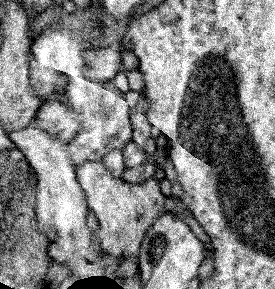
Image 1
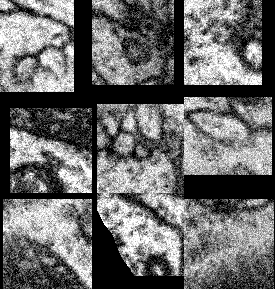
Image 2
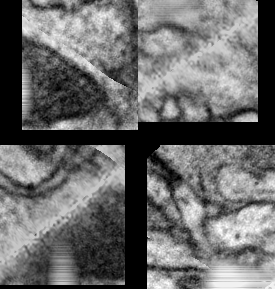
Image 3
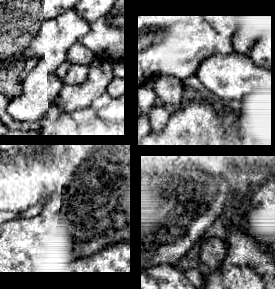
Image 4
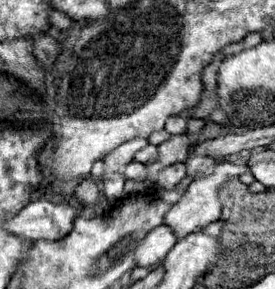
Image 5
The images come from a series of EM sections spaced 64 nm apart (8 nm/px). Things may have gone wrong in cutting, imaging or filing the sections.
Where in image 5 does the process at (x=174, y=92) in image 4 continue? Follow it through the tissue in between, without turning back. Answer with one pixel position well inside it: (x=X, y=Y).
(x=84, y=191)

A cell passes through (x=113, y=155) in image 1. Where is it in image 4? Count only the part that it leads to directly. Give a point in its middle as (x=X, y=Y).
(x=78, y=54)

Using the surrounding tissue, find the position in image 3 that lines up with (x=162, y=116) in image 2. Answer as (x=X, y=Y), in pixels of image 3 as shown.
(x=206, y=94)

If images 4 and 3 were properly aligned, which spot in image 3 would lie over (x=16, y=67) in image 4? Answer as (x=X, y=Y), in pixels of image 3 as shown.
(x=242, y=192)

